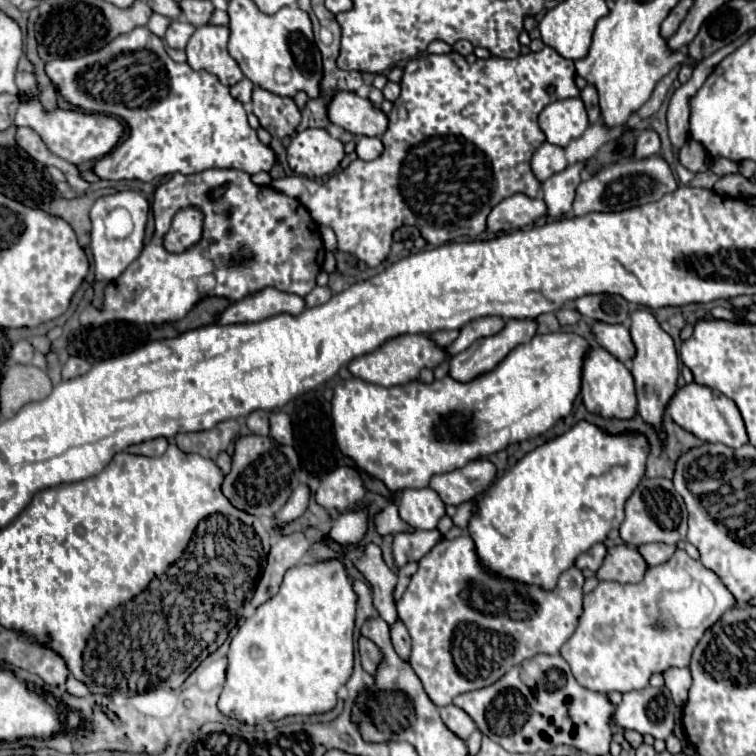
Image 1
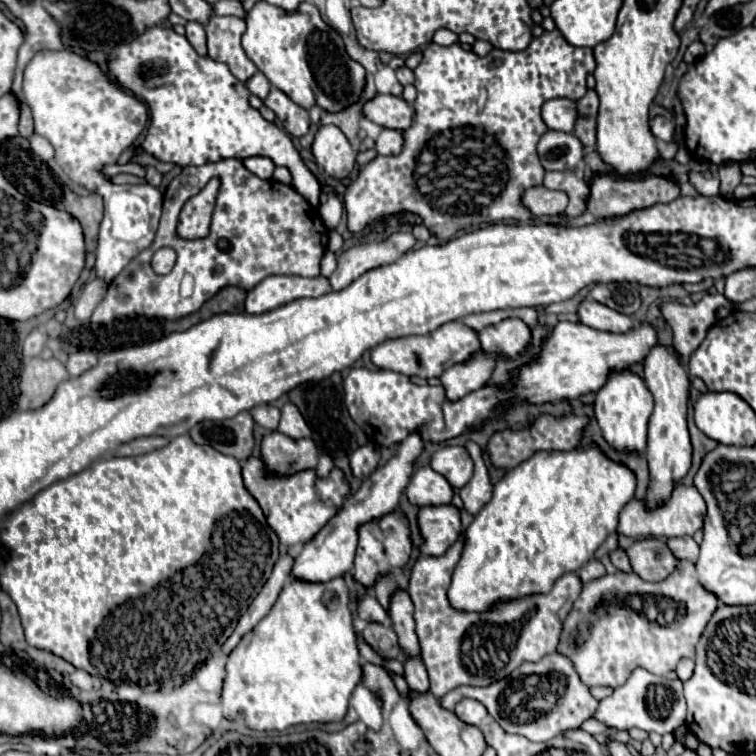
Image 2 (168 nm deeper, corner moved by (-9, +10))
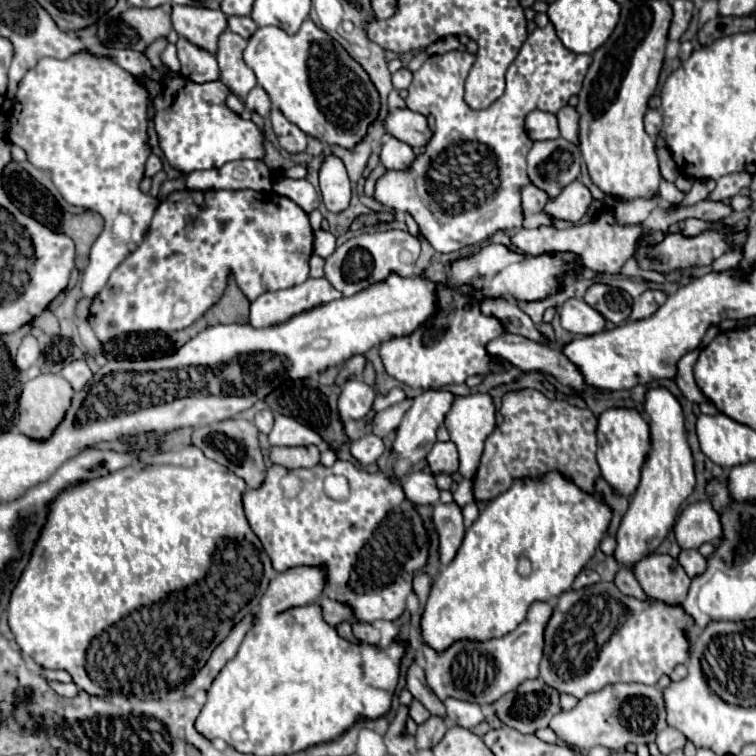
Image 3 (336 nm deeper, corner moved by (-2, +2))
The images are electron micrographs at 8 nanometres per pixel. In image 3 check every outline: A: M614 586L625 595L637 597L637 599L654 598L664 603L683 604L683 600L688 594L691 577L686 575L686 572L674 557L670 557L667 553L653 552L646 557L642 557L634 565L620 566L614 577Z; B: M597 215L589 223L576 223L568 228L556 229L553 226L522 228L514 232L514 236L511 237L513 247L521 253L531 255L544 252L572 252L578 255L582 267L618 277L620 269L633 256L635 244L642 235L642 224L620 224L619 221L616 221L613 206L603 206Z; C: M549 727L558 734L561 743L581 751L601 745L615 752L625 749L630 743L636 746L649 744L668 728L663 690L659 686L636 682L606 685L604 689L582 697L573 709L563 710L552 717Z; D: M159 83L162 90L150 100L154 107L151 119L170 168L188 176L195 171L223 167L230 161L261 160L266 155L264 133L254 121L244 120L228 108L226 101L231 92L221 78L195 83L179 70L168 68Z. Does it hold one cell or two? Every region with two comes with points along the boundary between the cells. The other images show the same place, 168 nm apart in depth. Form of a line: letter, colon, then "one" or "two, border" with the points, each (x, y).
A: two, border (630, 567), (639, 587), (647, 597)
B: one
C: one
D: one

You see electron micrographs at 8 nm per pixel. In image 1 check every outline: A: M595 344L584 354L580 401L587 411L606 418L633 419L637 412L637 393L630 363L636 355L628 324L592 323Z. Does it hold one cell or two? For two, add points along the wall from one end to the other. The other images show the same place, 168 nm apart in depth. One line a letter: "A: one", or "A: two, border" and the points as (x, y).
A: two, border (595, 343), (603, 346), (619, 360), (629, 365)

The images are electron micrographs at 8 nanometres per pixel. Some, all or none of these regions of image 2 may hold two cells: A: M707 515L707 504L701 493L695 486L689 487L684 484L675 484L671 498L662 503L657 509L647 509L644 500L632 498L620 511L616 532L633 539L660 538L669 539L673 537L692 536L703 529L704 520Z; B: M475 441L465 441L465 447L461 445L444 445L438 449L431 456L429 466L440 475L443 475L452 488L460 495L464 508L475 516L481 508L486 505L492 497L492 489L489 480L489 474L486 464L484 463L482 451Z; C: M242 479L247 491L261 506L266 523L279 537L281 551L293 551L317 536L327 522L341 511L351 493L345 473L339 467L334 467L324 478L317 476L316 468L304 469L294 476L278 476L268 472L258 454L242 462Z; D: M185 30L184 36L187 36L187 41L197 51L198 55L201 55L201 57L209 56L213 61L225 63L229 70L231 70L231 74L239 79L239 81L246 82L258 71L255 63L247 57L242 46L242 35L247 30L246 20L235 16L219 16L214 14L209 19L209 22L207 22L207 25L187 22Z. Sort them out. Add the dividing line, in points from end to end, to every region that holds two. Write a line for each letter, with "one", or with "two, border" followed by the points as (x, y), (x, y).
A: one
B: two, border (465, 446), (473, 462), (473, 472), (466, 483), (456, 490)
C: one
D: two, border (204, 25), (203, 31), (206, 35), (208, 55)

